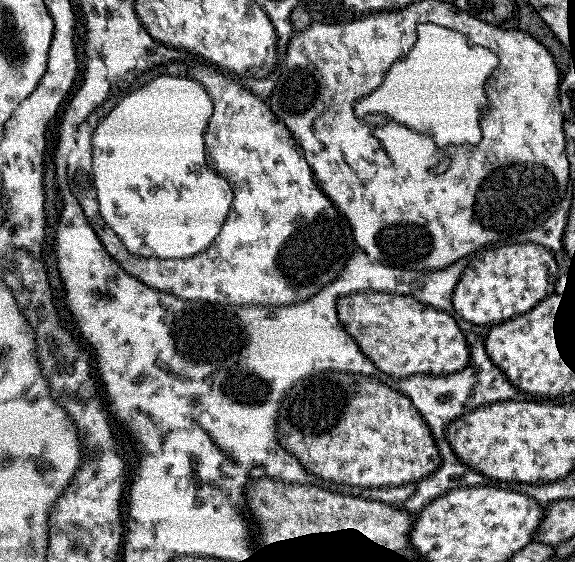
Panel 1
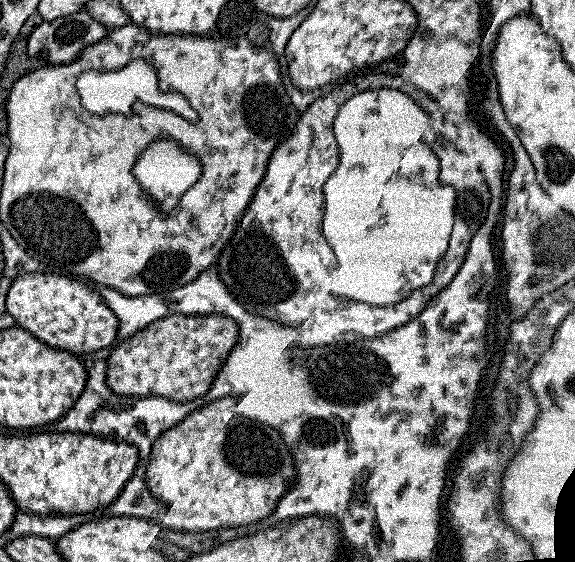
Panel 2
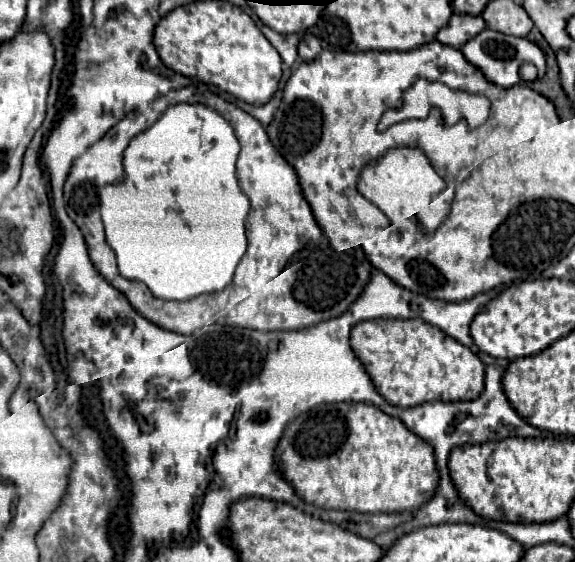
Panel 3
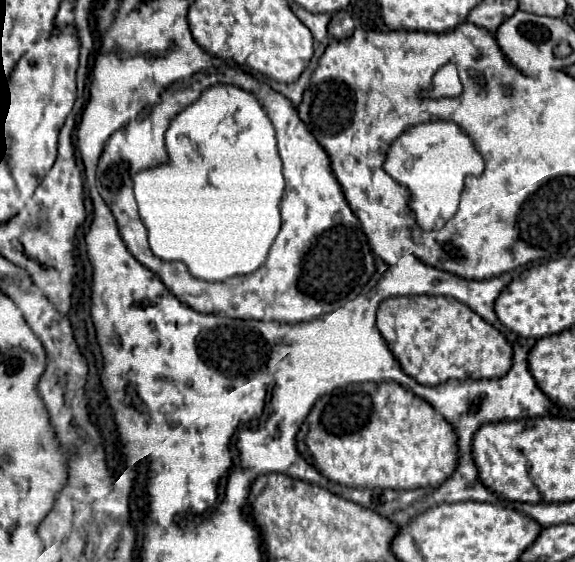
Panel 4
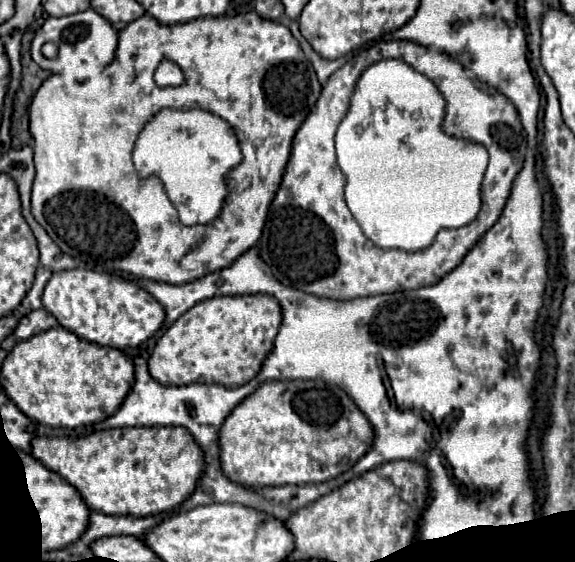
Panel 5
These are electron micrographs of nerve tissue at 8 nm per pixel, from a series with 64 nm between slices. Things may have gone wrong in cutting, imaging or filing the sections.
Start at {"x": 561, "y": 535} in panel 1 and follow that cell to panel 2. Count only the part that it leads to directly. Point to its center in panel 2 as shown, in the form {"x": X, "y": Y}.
{"x": 39, "y": 554}

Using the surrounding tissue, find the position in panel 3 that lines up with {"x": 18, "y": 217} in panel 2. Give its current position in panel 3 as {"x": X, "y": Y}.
{"x": 574, "y": 222}

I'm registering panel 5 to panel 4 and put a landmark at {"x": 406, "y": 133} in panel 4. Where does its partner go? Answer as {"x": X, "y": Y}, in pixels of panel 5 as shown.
{"x": 212, "y": 121}

